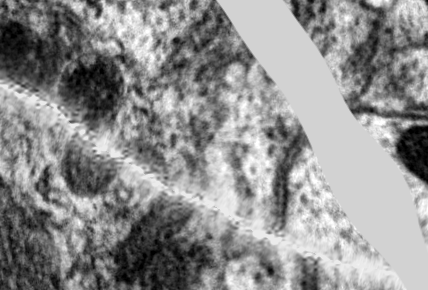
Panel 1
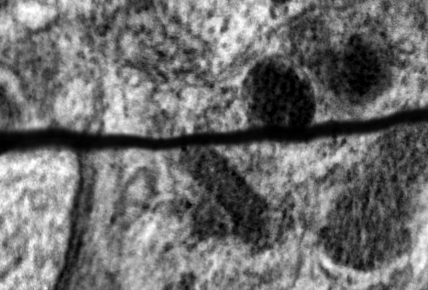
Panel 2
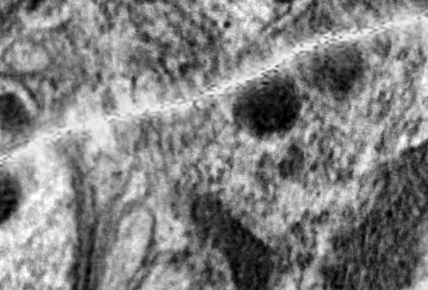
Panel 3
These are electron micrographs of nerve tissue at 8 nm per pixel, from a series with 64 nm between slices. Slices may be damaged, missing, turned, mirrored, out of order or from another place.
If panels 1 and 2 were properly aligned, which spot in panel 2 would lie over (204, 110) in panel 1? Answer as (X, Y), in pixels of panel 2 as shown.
(155, 104)

